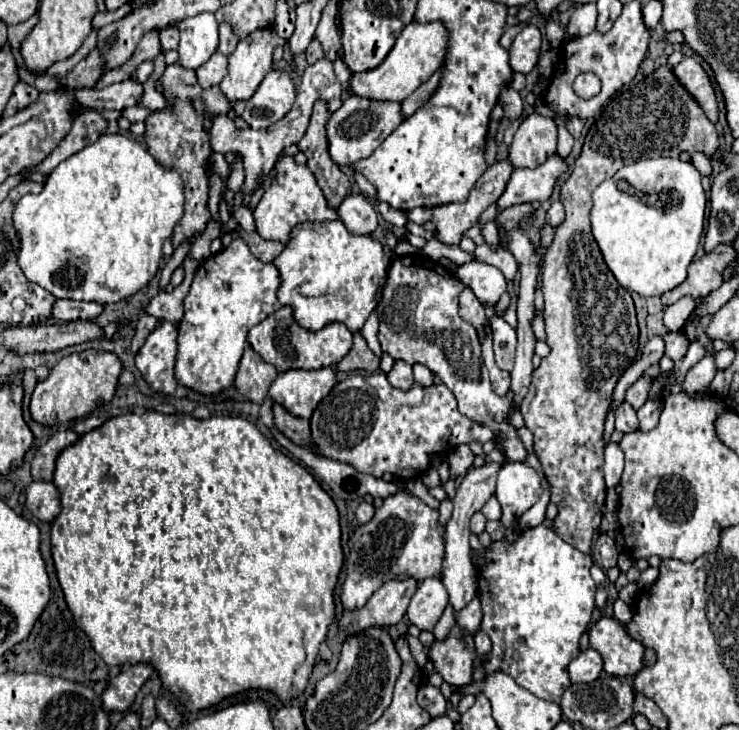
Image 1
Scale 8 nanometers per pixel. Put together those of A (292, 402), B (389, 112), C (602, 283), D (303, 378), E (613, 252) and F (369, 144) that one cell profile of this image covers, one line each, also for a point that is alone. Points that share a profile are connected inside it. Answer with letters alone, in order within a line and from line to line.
A D
B F
C
E

